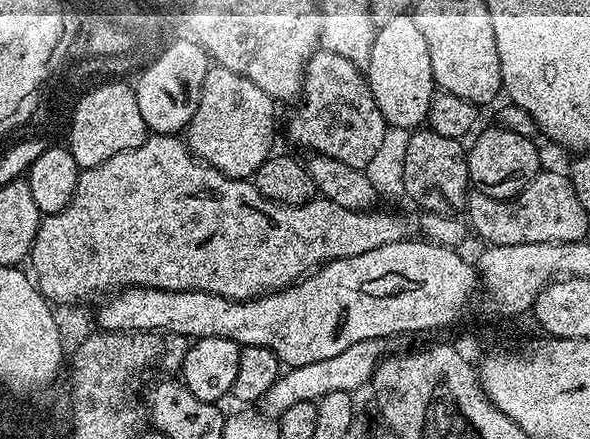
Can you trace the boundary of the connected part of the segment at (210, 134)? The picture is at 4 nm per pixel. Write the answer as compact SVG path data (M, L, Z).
M219 65L213 66L206 73L206 81L202 85L202 93L198 101L198 109L186 128L186 142L189 151L202 163L209 163L231 179L251 180L255 176L258 165L273 154L272 142L276 139L276 107L277 104L254 81L242 77L238 73L230 73L230 69Z

